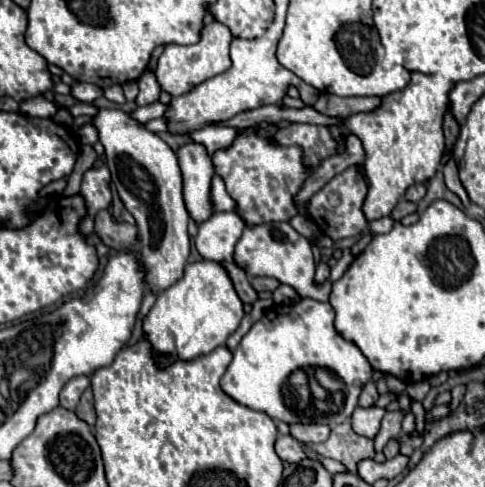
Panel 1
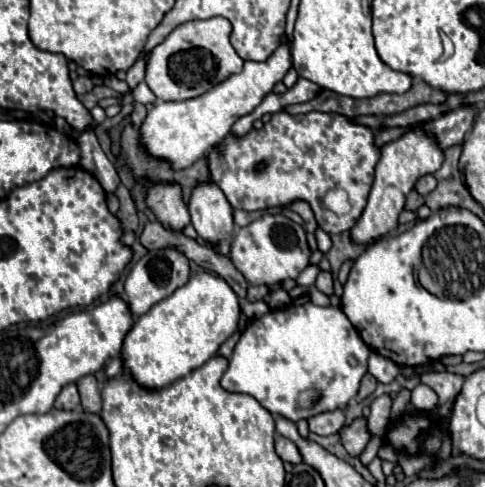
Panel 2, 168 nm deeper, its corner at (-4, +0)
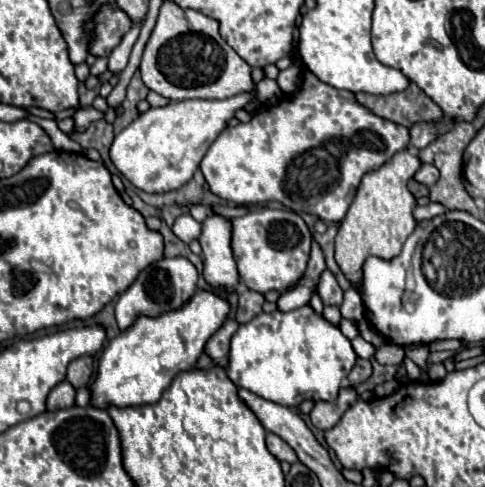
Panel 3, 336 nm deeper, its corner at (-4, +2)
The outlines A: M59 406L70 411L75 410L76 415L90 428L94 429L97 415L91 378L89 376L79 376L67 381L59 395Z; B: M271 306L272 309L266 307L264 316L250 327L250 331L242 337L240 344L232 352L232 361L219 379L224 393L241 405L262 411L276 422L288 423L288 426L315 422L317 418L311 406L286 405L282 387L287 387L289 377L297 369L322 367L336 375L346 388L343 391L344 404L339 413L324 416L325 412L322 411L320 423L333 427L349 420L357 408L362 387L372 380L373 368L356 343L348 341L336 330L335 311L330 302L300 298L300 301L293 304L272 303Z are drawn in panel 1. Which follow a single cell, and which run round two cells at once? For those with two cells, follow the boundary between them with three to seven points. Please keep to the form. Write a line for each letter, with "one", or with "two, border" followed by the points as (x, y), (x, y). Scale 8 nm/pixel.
A: two, border (90, 386), (80, 395), (75, 409)
B: one

